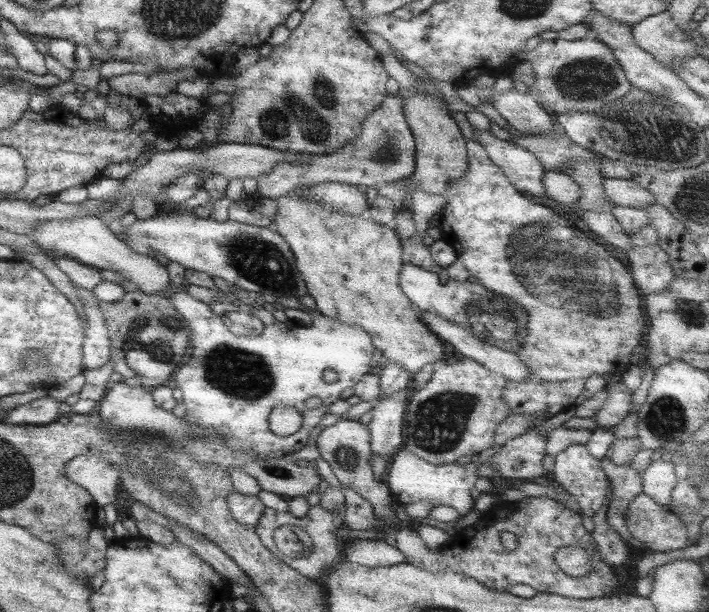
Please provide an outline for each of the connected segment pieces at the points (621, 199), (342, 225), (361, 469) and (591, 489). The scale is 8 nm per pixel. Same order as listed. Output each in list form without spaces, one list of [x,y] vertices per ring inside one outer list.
[[[605,178],[603,180],[603,187],[607,199],[615,206],[642,210],[655,203],[655,198],[648,192],[648,189],[640,187],[633,180]]]
[[[299,186],[277,199],[274,228],[288,242],[319,314],[366,330],[387,364],[395,362],[412,376],[431,362],[446,361],[444,344],[418,318],[418,309],[400,289],[399,274],[405,262],[397,232],[366,215],[352,216],[327,208],[308,214],[301,200],[306,187]]]
[[[340,420],[330,426],[324,428],[317,439],[317,447],[320,456],[329,462],[334,476],[338,478],[344,487],[352,488],[354,492],[358,492],[370,502],[373,512],[384,525],[387,527],[394,525],[402,525],[397,520],[396,513],[392,505],[396,503],[396,498],[391,494],[391,490],[382,480],[374,478],[370,458],[374,458],[370,446],[370,433],[368,426],[360,424],[358,421]]]
[[[571,444],[555,455],[554,462],[554,469],[551,471],[554,476],[553,480],[574,496],[582,509],[582,514],[593,517],[604,503],[612,500],[612,488],[609,488],[610,482],[607,481],[607,474],[602,468],[601,460],[590,455],[586,445]]]

